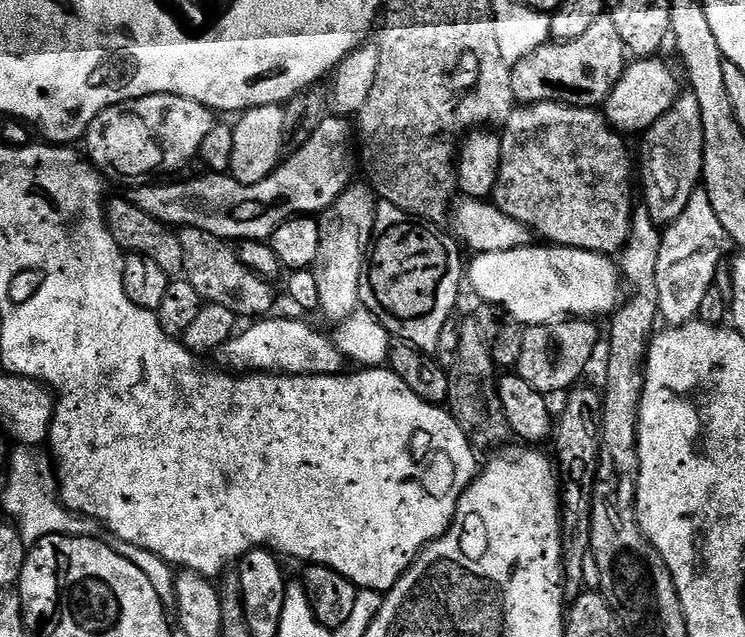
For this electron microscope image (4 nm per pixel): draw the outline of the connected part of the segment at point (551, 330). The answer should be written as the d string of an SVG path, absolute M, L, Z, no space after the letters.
M569 318L557 320L555 324L533 324L525 327L522 338L522 354L514 369L534 390L545 394L552 392L567 393L573 386L579 385L580 375L588 368L596 347L601 347L602 332L595 328L588 318Z

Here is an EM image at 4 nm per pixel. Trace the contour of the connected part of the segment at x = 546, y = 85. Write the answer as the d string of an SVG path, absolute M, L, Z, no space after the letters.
M602 15L582 38L546 43L534 50L534 54L511 65L512 95L521 105L558 102L599 109L622 78L626 67L624 56L626 49L618 26L611 15Z

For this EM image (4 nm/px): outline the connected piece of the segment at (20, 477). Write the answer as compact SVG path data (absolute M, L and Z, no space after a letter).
M21 444L16 448L10 458L10 468L2 494L2 506L6 512L4 514L18 525L25 545L34 546L44 537L57 535L95 537L98 531L96 521L81 518L61 503L56 504L48 500L44 488L45 478L40 474L40 461L46 457L45 451L35 446Z

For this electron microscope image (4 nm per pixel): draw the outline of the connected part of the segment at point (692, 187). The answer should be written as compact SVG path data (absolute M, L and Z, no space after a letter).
M681 95L675 106L648 129L643 140L648 147L644 152L644 204L652 215L651 223L669 226L683 213L704 174L704 135L698 98Z

